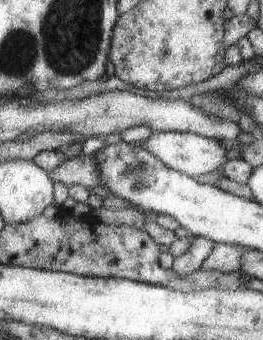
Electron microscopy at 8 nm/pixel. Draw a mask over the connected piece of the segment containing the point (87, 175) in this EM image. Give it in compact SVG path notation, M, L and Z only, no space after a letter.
M94 155L72 157L62 163L58 170L51 173L52 180L63 182L69 188L72 185L82 185L86 188L100 186L100 168L94 160Z

